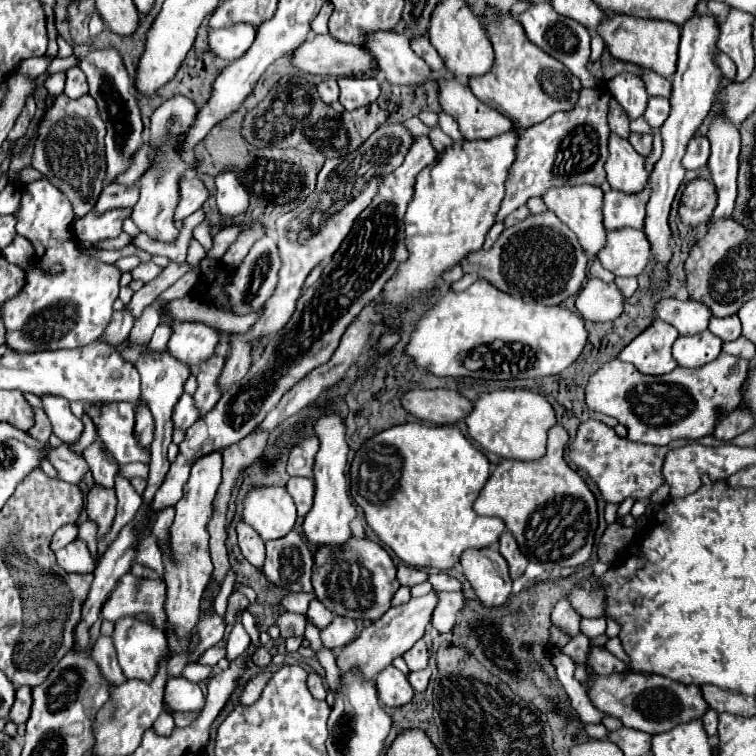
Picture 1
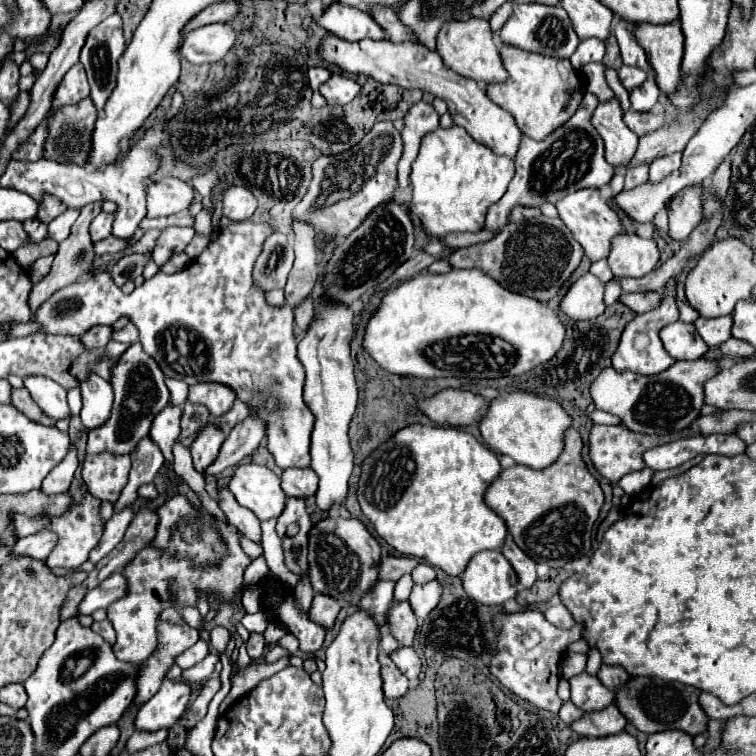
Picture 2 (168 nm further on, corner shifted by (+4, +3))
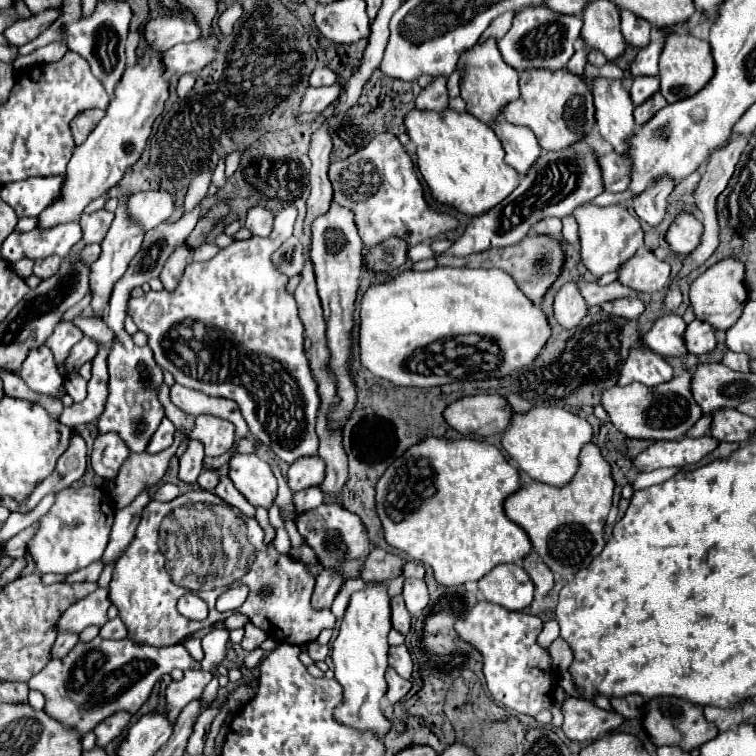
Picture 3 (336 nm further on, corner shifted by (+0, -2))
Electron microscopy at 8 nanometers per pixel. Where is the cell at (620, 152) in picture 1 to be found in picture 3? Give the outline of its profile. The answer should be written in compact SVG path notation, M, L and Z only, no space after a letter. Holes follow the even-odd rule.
M598 77L592 81L592 95L596 105L596 123L600 135L614 145L616 153L626 153L626 137L634 133L634 103L630 93L622 87L622 79Z

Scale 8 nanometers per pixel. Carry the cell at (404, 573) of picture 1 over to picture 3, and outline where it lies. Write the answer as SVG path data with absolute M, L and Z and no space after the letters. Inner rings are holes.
M372 547L360 569L360 577L364 581L390 581L402 575L402 565L404 559L400 559L398 555L392 555L380 547Z

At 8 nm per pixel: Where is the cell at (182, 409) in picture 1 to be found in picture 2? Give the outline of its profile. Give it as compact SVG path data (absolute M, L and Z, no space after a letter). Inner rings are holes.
M168 404L152 422L150 428L150 436L154 442L158 442L164 458L168 464L174 462L172 456L172 446L176 444L178 436L180 436L180 418L182 418L182 408Z

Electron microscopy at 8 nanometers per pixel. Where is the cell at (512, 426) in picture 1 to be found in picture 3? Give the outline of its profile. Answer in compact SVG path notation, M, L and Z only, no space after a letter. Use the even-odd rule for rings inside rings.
M534 407L528 413L514 415L510 429L502 435L502 445L534 481L552 487L566 487L578 471L578 455L582 447L590 443L592 437L594 431L586 419L562 407Z

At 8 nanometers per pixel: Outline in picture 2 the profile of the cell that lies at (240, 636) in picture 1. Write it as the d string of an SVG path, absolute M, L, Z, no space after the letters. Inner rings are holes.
M210 652L200 664L196 664L194 668L190 668L190 670L184 670L184 680L186 682L202 682L202 680L206 680L212 672L214 672L214 664L220 660L220 654L218 652Z

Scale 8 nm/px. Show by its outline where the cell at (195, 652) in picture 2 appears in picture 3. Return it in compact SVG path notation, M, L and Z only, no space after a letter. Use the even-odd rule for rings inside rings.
M96 637L90 643L80 641L62 661L50 661L28 681L28 685L30 689L34 687L44 693L44 709L50 715L60 717L66 725L74 725L74 729L84 735L116 711L124 709L136 713L148 699L154 683L172 669L200 669L200 663L194 661L180 643L170 647L150 647L134 643L132 639L108 641Z

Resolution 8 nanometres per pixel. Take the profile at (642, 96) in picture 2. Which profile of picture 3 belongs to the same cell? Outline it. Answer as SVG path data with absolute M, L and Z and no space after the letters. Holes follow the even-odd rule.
M634 77L632 89L630 89L634 105L640 105L642 101L646 101L646 97L656 93L658 89L660 89L660 79L658 77Z

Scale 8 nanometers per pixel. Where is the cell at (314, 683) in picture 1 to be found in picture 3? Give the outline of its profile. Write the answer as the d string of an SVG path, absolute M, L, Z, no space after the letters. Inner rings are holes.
M312 641L312 643L308 643L306 651L308 651L308 655L312 657L312 661L324 661L330 649L328 649L328 645L318 645L316 641Z

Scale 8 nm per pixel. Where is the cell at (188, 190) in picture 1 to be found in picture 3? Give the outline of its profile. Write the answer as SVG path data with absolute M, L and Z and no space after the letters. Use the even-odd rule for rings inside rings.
M146 191L128 197L128 213L136 219L144 231L154 229L166 221L174 211L174 197L166 191Z

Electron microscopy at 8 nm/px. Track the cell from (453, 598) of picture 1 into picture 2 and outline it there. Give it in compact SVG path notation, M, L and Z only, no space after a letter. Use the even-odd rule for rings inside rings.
M434 580L430 584L416 584L410 594L410 606L418 618L428 618L428 614L438 606L442 596L442 586Z

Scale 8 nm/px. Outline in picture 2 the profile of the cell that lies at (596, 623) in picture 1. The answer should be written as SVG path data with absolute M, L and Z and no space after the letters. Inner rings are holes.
M520 612L520 614L498 614L496 628L500 632L498 652L490 664L490 672L498 678L502 686L506 686L516 696L532 702L540 710L558 712L562 700L556 692L560 680L560 658L566 652L570 642L582 638L584 628L576 624L572 630L560 630L552 626L542 612Z

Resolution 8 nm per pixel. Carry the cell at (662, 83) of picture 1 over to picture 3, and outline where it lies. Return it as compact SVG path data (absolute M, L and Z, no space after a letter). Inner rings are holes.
M626 9L620 15L622 15L622 33L624 33L626 43L636 45L636 47L646 47L650 43L652 25L646 19L642 19Z

